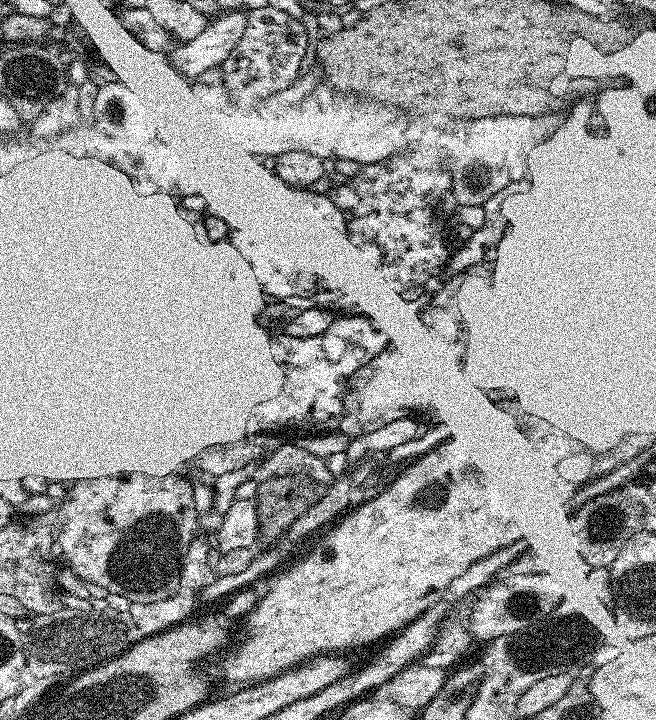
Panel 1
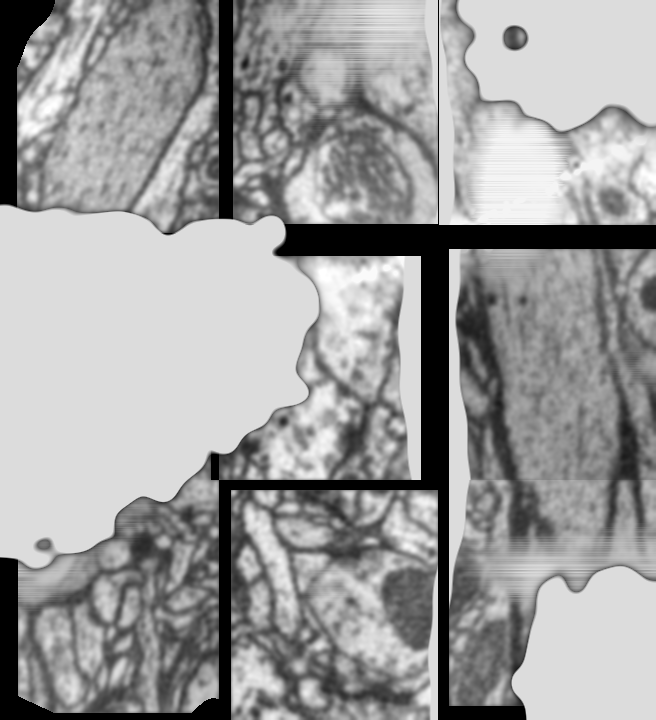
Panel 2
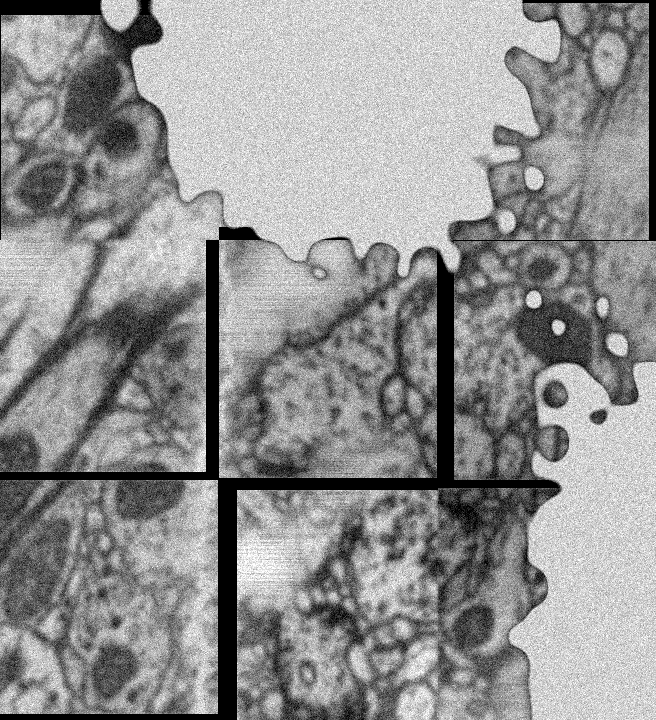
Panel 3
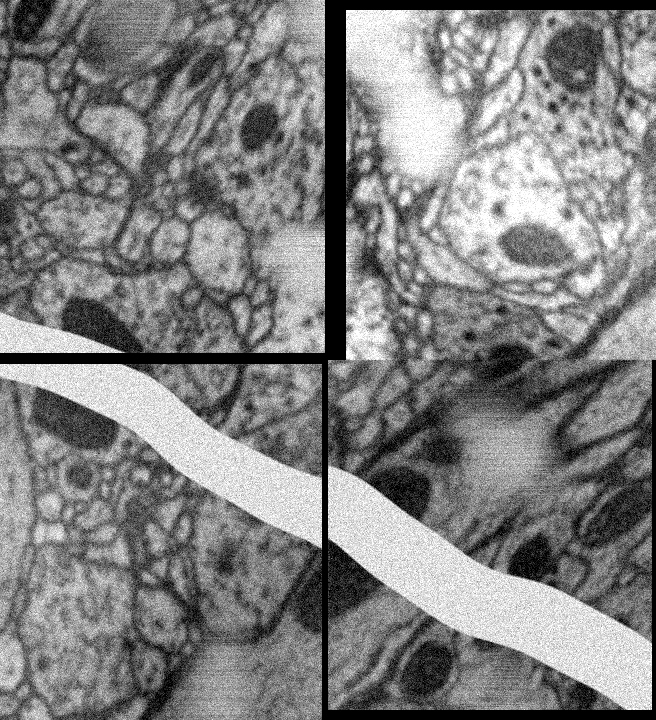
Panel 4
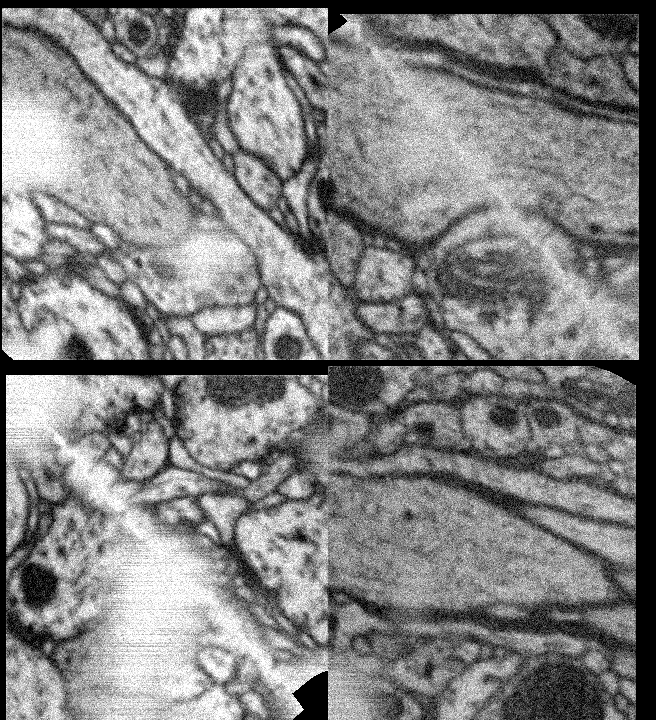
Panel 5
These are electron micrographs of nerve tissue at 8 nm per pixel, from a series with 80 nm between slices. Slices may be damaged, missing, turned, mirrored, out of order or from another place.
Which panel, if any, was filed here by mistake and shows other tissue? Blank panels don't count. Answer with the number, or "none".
none

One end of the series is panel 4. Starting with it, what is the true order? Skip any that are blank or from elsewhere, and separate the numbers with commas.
4, 3, 1, 2, 5

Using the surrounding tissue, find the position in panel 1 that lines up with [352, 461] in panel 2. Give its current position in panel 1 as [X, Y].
[289, 442]

